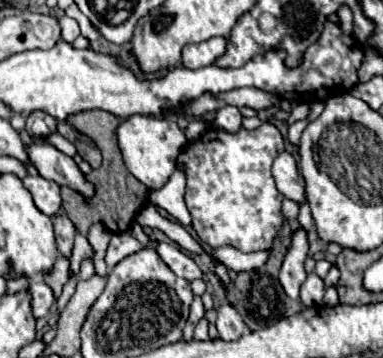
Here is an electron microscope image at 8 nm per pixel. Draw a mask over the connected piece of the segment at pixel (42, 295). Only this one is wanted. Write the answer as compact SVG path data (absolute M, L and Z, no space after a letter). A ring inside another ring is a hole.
M35 279L35 281L29 283L29 291L31 291L31 295L33 295L33 303L31 303L31 307L33 307L33 315L35 315L35 319L45 317L45 315L49 313L49 309L55 305L53 289L51 289L45 281Z

